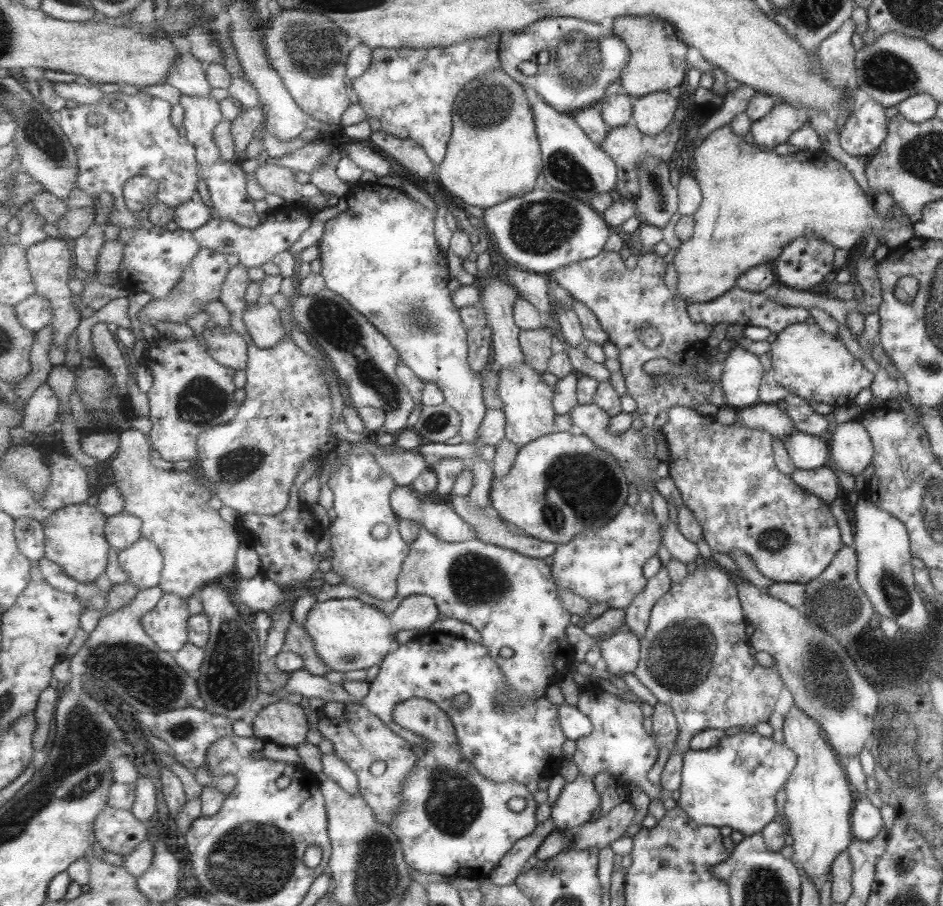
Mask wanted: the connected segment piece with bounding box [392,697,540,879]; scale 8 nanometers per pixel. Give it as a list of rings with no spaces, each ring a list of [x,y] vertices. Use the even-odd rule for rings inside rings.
[[[414,697],[400,703],[395,710],[396,722],[404,728],[417,732],[418,735],[428,736],[432,740],[430,751],[420,759],[411,776],[404,781],[404,798],[406,805],[392,821],[392,828],[403,841],[407,861],[412,867],[427,873],[447,876],[470,877],[483,879],[492,874],[500,862],[506,859],[508,853],[519,840],[535,834],[538,824],[538,802],[534,793],[526,784],[508,782],[499,784],[484,776],[472,761],[466,760],[458,731],[452,717],[439,704],[427,698]],[[522,797],[528,803],[520,812],[510,808],[512,798]]]

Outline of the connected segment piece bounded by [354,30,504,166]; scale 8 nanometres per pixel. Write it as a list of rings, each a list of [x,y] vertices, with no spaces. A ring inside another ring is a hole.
[[[496,30],[485,38],[464,44],[436,48],[378,48],[374,52],[372,67],[354,82],[360,102],[368,114],[380,120],[383,130],[403,140],[416,140],[428,152],[430,159],[441,166],[448,157],[449,145],[454,136],[455,106],[464,88],[492,70],[504,70],[500,43],[503,32]]]

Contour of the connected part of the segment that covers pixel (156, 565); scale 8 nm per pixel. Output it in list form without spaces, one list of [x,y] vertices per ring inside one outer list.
[[[143,537],[134,546],[119,553],[119,563],[122,569],[129,574],[130,584],[136,585],[139,591],[160,586],[165,570],[165,557],[156,542]]]

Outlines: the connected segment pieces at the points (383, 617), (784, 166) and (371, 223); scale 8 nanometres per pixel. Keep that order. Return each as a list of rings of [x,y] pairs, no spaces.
[[[428,595],[409,596],[396,612],[390,614],[382,607],[368,604],[357,597],[317,601],[309,612],[306,628],[314,638],[324,662],[329,664],[332,671],[346,673],[381,665],[395,650],[398,641],[406,644],[428,631],[442,631],[453,637],[483,643],[483,635],[478,628],[459,618],[444,617],[436,599]]]
[[[730,124],[716,128],[712,134],[708,134],[706,140],[704,140],[702,144],[696,146],[696,150],[694,150],[694,159],[696,159],[696,171],[694,172],[694,174],[696,174],[695,179],[700,185],[703,199],[700,203],[700,207],[698,207],[698,210],[693,214],[696,224],[694,225],[694,234],[677,248],[677,253],[673,258],[675,269],[678,272],[678,288],[676,288],[676,291],[685,302],[710,302],[723,296],[726,292],[736,287],[736,280],[738,280],[740,274],[744,274],[746,270],[750,270],[750,268],[754,268],[764,263],[772,264],[777,256],[780,256],[780,253],[788,243],[802,236],[811,237],[814,235],[814,237],[828,241],[828,243],[836,248],[842,248],[847,251],[849,251],[852,246],[856,246],[856,244],[862,242],[862,240],[866,240],[870,234],[876,234],[877,239],[890,249],[897,249],[899,246],[902,246],[904,242],[908,242],[915,236],[914,230],[910,224],[901,222],[895,217],[890,218],[890,221],[886,220],[886,218],[880,218],[880,214],[874,207],[874,200],[872,203],[868,201],[866,194],[862,191],[860,185],[856,183],[850,170],[842,166],[838,160],[834,160],[834,158],[829,156],[824,150],[815,153],[800,151],[797,154],[778,156],[772,149],[763,148],[757,144],[748,144],[743,136],[732,132],[732,125]]]
[[[358,181],[355,185],[351,186],[346,198],[349,204],[348,209],[326,222],[324,235],[319,243],[323,260],[322,274],[326,277],[328,288],[350,300],[354,307],[363,312],[396,345],[396,348],[402,354],[403,362],[411,366],[420,378],[427,380],[427,382],[438,383],[442,387],[442,390],[446,393],[447,402],[456,408],[458,412],[462,413],[463,427],[461,436],[464,438],[464,442],[482,445],[480,428],[482,428],[489,411],[485,397],[484,378],[471,365],[469,330],[464,322],[462,309],[454,301],[454,293],[450,288],[453,277],[451,268],[448,266],[448,254],[439,244],[439,237],[437,236],[437,214],[430,210],[430,208],[426,208],[426,206],[420,204],[418,200],[412,198],[404,190],[398,187],[383,186],[377,182]]]

